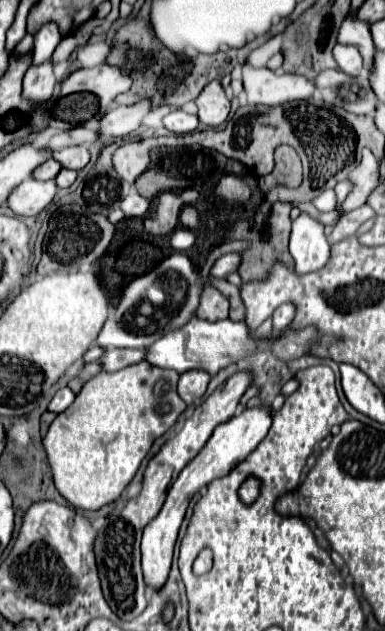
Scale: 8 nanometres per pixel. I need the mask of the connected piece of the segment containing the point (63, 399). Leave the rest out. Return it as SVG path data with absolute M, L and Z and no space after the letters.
M61 387L57 393L55 393L55 397L51 399L51 403L49 403L49 411L53 411L53 413L61 413L61 411L65 411L71 403L73 403L73 399L75 399L75 393L69 389L69 387Z

